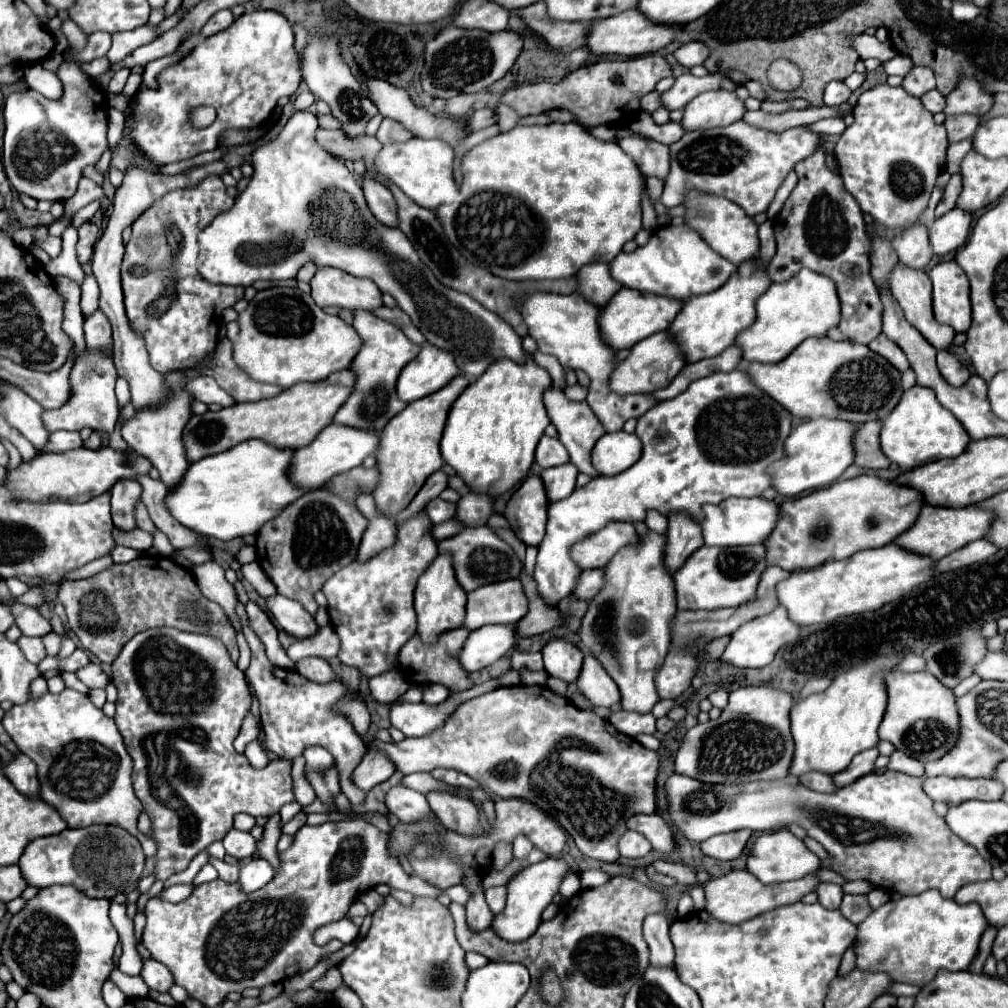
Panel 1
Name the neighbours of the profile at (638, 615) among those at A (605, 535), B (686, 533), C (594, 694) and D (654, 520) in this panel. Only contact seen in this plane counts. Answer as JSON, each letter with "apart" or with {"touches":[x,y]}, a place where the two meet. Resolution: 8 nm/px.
{"A":{"touches":[622,549]},"B":{"touches":[663,558]},"C":{"touches":[606,672]},"D":{"touches":[657,532]}}

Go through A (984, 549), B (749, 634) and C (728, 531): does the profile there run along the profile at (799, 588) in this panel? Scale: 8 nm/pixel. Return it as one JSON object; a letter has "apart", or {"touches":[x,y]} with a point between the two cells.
{"A":{"touches":[935,567]},"B":{"touches":[788,615]},"C":"apart"}

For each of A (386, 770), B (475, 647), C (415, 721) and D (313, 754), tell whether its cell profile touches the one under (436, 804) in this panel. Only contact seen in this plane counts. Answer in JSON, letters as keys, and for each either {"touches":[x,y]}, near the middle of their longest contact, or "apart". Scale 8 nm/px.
{"A":"apart","B":"apart","C":"apart","D":"apart"}

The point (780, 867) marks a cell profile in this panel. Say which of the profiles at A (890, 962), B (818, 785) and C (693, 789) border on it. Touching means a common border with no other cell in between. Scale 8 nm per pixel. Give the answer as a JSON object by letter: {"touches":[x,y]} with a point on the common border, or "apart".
{"A":"apart","B":"apart","C":{"touches":[774,829]}}

